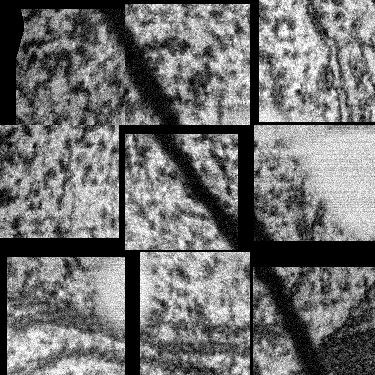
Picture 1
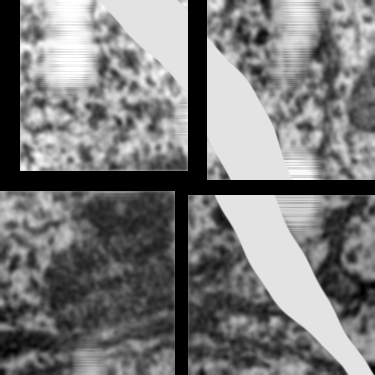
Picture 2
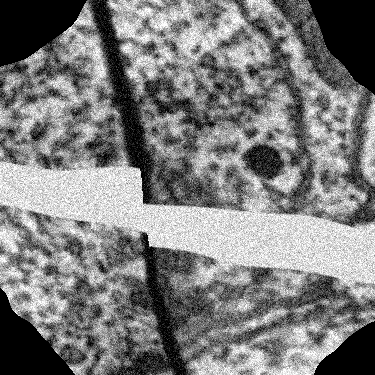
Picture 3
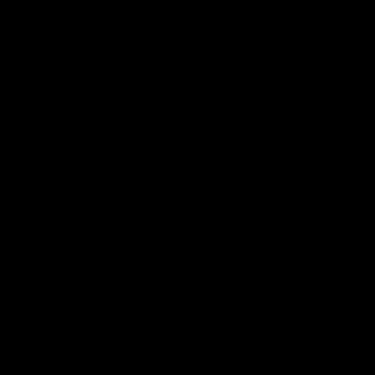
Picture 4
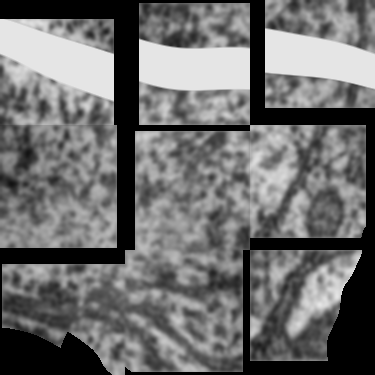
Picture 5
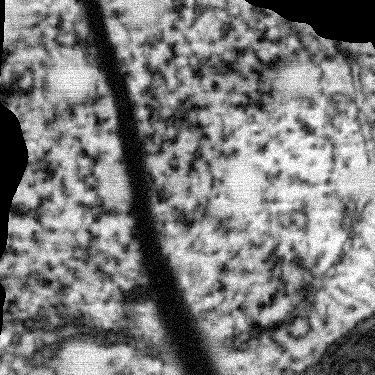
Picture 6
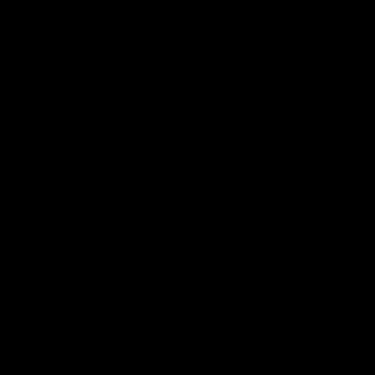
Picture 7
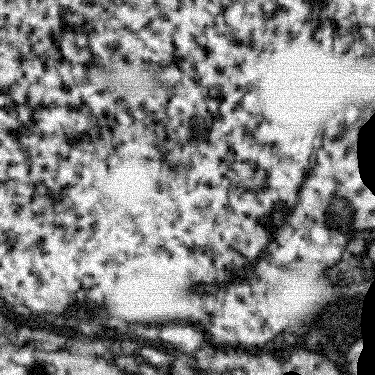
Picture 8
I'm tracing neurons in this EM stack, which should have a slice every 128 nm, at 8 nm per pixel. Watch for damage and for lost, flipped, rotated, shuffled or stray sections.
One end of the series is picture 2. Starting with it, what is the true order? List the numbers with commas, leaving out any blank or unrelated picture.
2, 3, 5, 8, 1, 6

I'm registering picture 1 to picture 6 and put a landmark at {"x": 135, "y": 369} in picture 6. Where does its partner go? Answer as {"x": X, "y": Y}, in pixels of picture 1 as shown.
{"x": 95, "y": 352}

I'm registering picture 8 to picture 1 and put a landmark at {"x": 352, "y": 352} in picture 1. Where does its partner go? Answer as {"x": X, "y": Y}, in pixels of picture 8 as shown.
{"x": 335, "y": 309}

